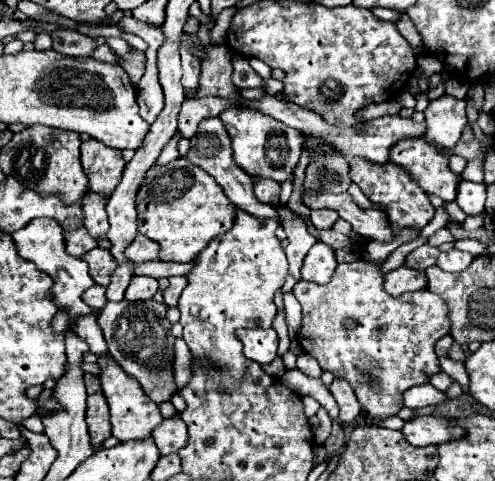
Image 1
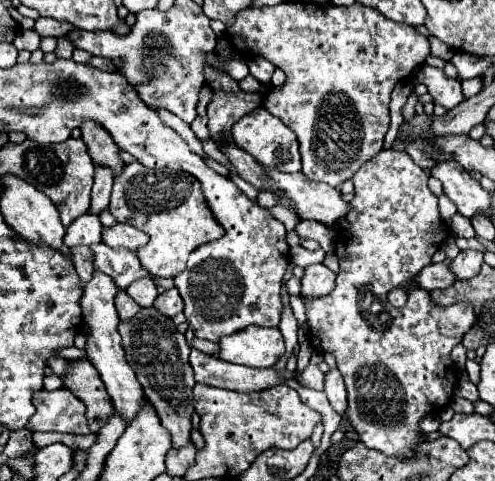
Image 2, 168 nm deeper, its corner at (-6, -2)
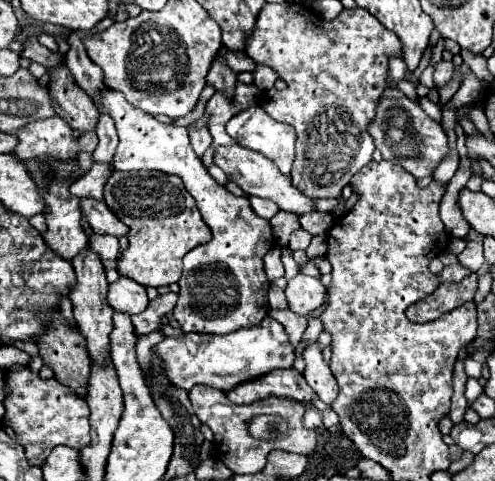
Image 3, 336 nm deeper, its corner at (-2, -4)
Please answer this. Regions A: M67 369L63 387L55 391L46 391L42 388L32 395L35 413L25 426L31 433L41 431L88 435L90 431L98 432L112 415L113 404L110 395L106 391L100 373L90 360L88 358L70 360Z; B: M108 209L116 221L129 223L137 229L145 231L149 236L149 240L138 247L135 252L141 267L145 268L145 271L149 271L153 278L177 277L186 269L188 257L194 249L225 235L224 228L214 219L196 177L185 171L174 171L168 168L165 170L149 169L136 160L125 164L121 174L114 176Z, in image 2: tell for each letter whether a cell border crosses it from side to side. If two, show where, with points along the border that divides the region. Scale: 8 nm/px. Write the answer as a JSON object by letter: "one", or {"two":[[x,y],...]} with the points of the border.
{"A":{"two":[[63,387],[65,386],[70,390],[85,407],[85,417],[90,430]]},"B":"one"}

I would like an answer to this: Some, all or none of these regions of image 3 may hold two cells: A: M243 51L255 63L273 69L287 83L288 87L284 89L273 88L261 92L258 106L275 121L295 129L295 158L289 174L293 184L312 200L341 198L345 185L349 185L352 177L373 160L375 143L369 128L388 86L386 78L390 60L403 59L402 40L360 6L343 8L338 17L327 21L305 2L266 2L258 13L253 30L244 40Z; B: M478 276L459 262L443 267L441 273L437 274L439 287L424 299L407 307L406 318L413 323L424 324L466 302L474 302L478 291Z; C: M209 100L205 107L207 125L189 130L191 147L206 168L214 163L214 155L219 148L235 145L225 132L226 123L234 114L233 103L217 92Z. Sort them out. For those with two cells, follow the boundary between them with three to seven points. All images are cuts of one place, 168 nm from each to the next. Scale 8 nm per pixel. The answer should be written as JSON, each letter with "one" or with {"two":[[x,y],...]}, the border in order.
{"A":"one","B":{"two":[[470,271],[457,282],[439,284]]},"C":{"two":[[204,127],[210,135],[210,143],[201,158]]}}

